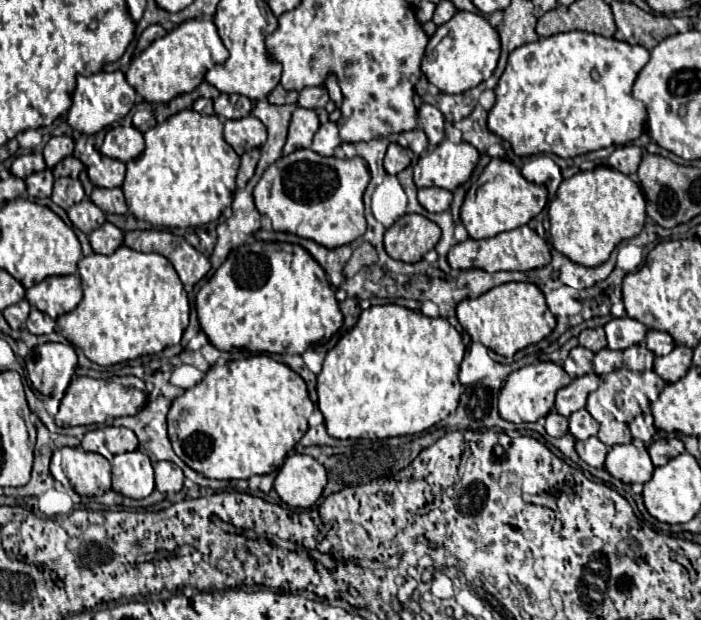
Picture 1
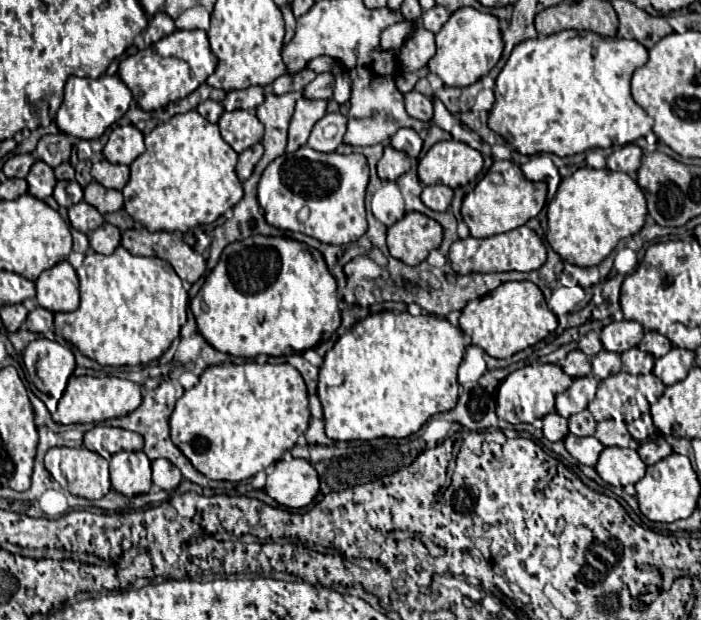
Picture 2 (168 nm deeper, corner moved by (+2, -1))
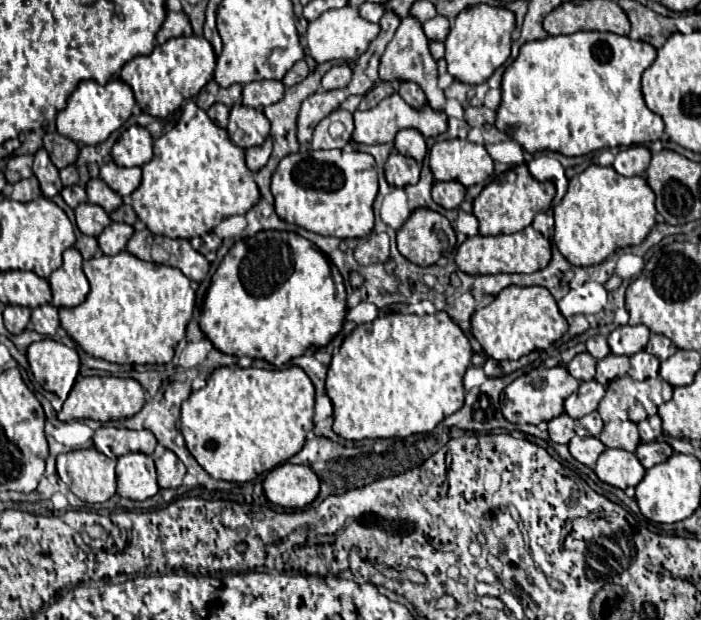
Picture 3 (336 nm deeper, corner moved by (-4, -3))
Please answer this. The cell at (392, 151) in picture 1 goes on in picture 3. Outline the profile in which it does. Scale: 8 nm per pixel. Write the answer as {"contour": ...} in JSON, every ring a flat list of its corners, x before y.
{"contour":[[397,150,391,152,385,164,385,178,391,186,397,188,415,184,419,180,419,172,421,172,419,164,413,158,399,154]]}

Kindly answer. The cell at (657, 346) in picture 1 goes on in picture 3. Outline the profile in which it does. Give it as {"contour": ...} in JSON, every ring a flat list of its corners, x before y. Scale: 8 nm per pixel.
{"contour":[[651,334,651,352,659,358,659,360,667,360,667,356,675,354,677,352,677,346,663,334]]}

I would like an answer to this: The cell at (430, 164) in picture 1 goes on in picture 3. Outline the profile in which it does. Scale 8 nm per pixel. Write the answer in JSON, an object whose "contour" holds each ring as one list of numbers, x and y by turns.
{"contour":[[459,138,435,142,429,164,435,180,457,180,467,188,485,182,493,174,493,160,485,146]]}

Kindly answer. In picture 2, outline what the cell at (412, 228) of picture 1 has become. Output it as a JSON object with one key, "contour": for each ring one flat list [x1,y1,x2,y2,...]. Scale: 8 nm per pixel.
{"contour":[[407,212,387,230,387,248,393,258,417,266,433,248,439,248,443,228,439,222,419,212]]}

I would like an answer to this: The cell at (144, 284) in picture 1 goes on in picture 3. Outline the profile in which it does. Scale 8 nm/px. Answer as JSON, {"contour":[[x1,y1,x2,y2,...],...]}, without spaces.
{"contour":[[127,250,83,262,91,292,83,304,61,308,61,328,91,356,115,364,167,364,193,316,191,280,173,266,143,262]]}

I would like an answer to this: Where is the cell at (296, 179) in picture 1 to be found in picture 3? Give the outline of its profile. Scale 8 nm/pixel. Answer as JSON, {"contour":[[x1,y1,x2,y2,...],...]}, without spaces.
{"contour":[[303,150,289,154,273,174,271,192,279,218,309,232,335,238,363,238,373,230,377,168,371,154,355,150]]}

